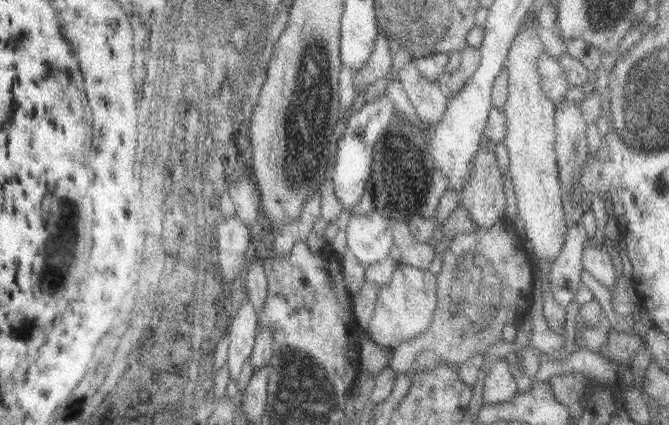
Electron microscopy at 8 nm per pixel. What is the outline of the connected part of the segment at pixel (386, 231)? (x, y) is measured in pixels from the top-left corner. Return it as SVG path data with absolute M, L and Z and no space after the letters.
M371 210L371 212L364 213L363 215L350 215L344 232L348 250L351 251L355 260L363 267L385 259L389 247L393 245L389 219L379 216L375 210Z

